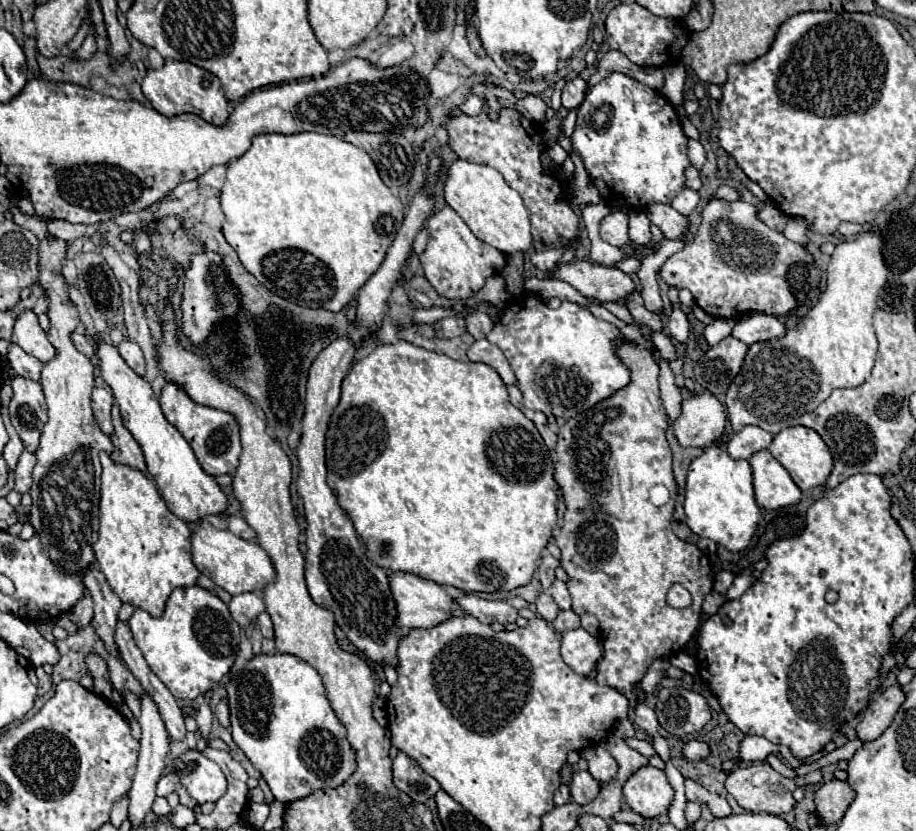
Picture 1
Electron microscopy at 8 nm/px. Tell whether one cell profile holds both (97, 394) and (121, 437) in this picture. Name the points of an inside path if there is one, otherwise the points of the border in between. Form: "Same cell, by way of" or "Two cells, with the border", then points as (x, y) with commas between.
Two cells, with the border (110, 436), (114, 434), (111, 410), (113, 407), (113, 402), (115, 402)

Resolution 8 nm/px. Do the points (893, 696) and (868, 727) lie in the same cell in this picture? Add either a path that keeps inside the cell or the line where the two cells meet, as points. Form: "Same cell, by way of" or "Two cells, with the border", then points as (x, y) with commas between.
Same cell, by way of (882, 719)

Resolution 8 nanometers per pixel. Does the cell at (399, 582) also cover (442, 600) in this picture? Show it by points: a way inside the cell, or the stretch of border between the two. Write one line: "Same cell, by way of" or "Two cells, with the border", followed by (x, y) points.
Same cell, by way of (416, 589)

